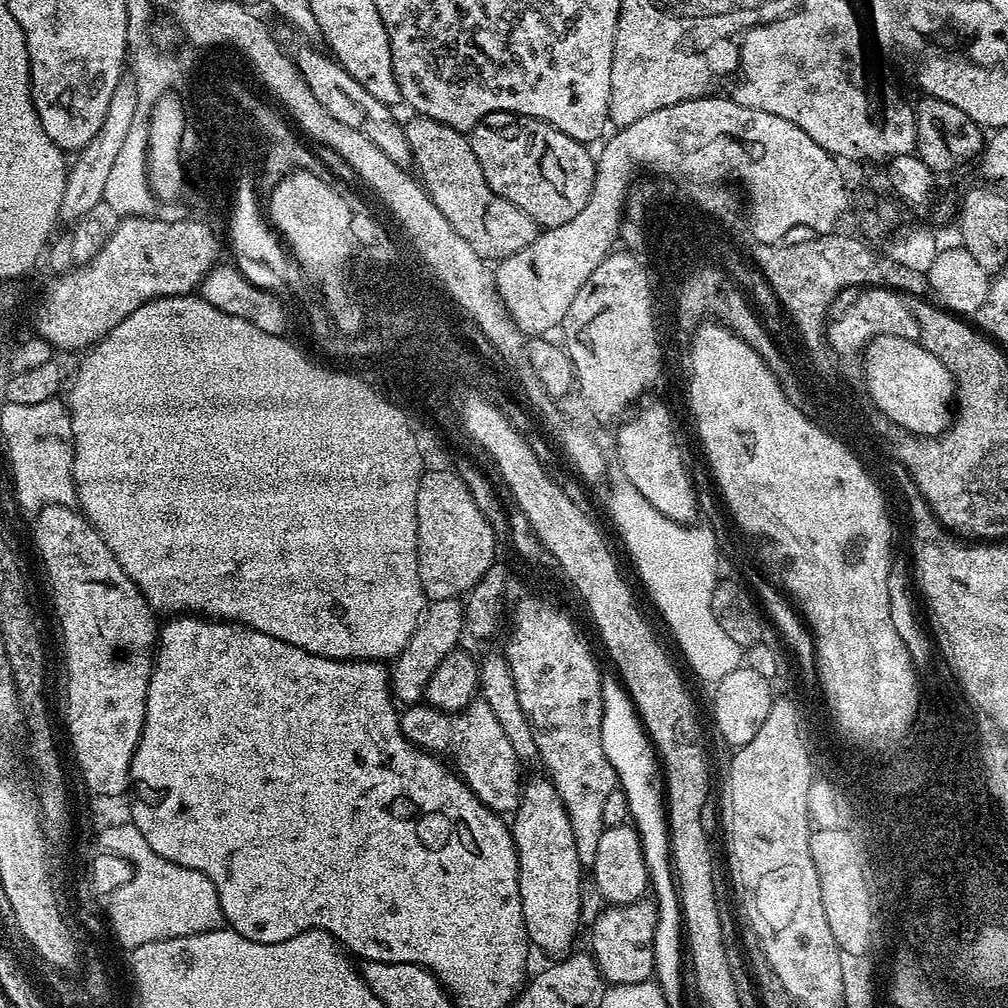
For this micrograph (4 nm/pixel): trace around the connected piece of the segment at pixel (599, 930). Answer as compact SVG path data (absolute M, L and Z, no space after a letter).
M651 899L635 900L633 904L605 907L596 924L590 928L590 950L609 985L643 984L653 979L656 914L657 905Z

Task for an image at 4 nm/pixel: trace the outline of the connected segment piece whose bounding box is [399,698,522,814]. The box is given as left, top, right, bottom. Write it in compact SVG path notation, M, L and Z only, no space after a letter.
M484 698L473 700L459 714L442 712L421 702L405 707L399 717L400 728L411 744L433 754L456 759L455 769L486 807L501 814L512 814L519 808L522 799L522 765L510 746L506 730Z

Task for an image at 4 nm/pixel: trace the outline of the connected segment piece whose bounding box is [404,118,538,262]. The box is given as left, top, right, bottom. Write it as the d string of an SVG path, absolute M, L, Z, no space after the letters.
M412 118L412 121L404 124L404 136L410 142L413 165L417 169L420 167L420 184L434 202L434 206L442 210L446 222L450 222L456 233L466 238L466 242L470 242L470 250L474 250L486 262L499 262L510 254L518 254L518 250L526 250L526 246L530 246L530 242L536 240L538 226L532 221L530 214L518 210L518 206L506 202L501 196L496 196L494 190L490 190L482 174L482 166L478 166L478 158L474 158L474 150L465 133L458 132L437 120Z

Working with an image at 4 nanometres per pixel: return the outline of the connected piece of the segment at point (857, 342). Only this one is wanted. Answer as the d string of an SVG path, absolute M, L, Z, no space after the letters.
M861 286L847 288L838 293L828 310L826 344L840 356L856 356L867 349L868 344L879 336L893 336L919 341L920 330L914 314L910 314L908 300L885 286Z

